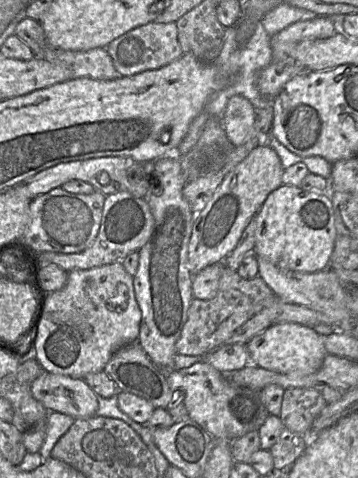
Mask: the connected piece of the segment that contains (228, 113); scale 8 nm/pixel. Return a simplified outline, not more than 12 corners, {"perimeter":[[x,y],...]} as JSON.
{"perimeter":[[230,98],[222,123],[231,145],[244,143],[256,111],[247,98]]}

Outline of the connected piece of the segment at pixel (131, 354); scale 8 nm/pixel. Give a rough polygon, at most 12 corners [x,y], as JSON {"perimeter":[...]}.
{"perimeter":[[138,341],[118,349],[103,371],[119,392],[190,419],[184,393]]}

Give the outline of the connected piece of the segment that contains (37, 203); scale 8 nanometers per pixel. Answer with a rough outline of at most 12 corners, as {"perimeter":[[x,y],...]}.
{"perimeter":[[56,187],[31,200],[37,253],[92,246],[106,195]]}

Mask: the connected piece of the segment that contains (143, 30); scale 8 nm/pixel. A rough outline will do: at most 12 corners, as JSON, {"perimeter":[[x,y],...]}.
{"perimeter":[[150,22],[106,49],[122,76],[183,54],[176,22]]}

